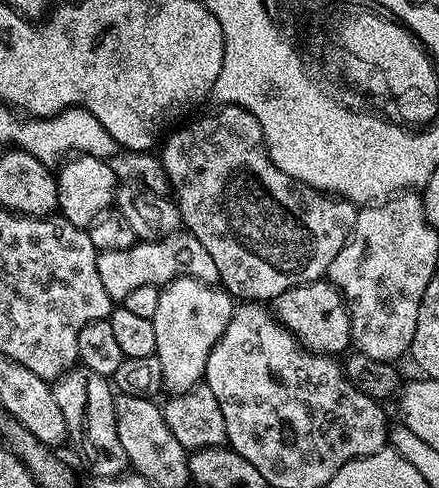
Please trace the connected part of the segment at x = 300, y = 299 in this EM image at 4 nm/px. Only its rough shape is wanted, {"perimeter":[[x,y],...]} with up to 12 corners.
{"perimeter":[[329,280],[288,288],[272,313],[314,354],[351,349],[350,309]]}

